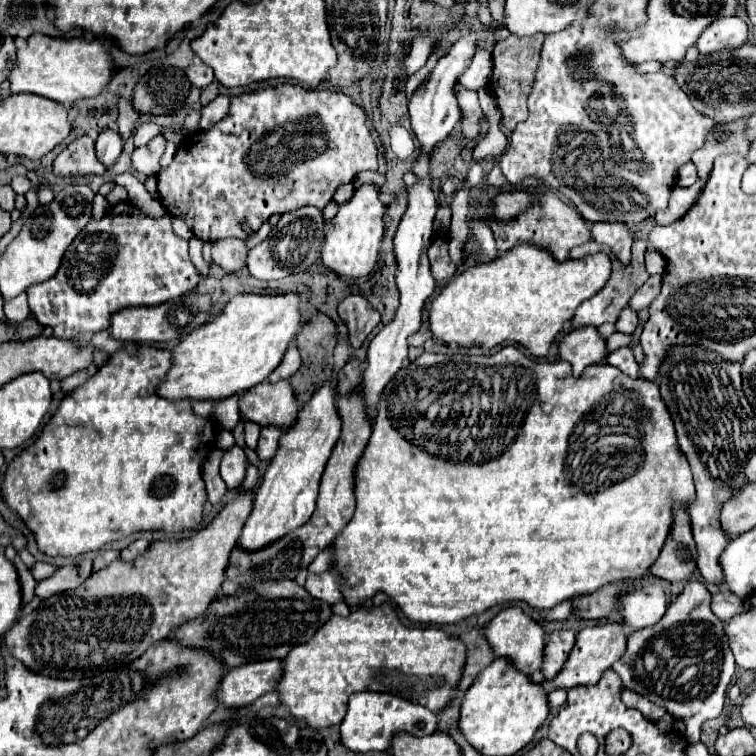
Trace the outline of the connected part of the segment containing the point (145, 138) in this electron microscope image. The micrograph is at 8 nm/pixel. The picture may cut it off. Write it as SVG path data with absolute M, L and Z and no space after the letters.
M152 122L140 124L140 126L134 130L134 134L132 134L134 146L146 146L156 134L160 134L160 126L158 126L158 124L152 124Z

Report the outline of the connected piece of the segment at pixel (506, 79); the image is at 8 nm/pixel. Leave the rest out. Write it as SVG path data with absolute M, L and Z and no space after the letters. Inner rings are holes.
M536 34L530 38L508 36L494 46L494 52L492 52L494 70L492 70L492 78L490 78L490 88L496 94L496 100L500 104L502 122L510 122L510 130L514 130L518 122L524 122L528 118L526 100L532 90L534 70L538 68L538 62L540 62L542 42L544 42L544 34Z

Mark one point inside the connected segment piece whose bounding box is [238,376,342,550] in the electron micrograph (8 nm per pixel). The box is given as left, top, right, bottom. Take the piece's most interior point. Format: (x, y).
(286, 498)

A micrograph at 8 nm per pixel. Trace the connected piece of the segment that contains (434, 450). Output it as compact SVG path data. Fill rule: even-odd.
M506 346L492 356L446 356L424 352L414 362L406 362L386 384L378 402L370 442L354 468L354 496L356 512L348 526L330 544L332 570L342 576L340 590L344 602L354 608L360 600L374 598L374 594L384 592L396 602L404 616L414 622L452 624L514 600L522 600L536 610L550 610L576 594L594 592L604 584L642 578L658 558L668 536L672 524L672 502L680 502L682 506L692 502L694 482L688 460L678 446L668 408L660 398L658 384L642 378L630 378L608 364L588 366L580 378L574 378L570 366L560 360L534 362L518 348ZM526 362L532 364L536 376L528 372Z

